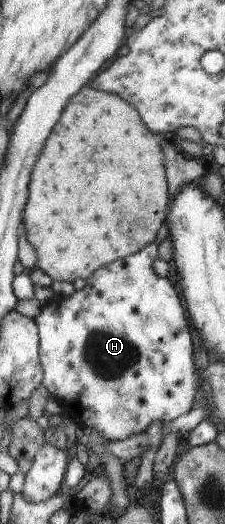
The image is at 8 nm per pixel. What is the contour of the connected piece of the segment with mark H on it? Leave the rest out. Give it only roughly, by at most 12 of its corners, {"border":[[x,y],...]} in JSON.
{"border":[[159,244],[35,318],[44,388],[109,441],[201,387]]}

